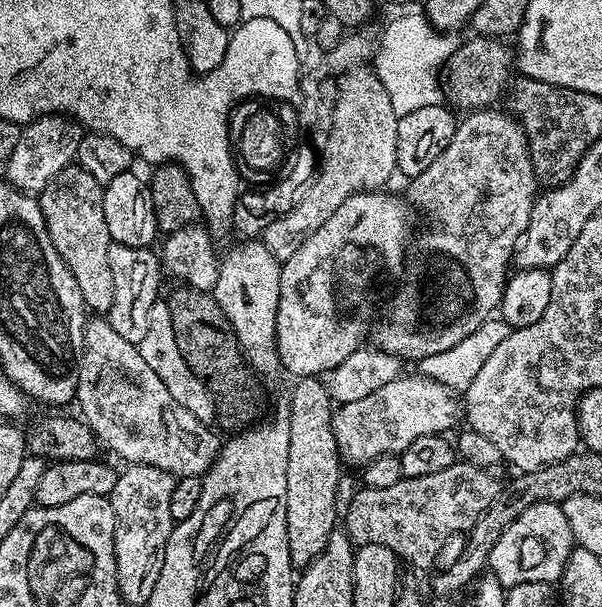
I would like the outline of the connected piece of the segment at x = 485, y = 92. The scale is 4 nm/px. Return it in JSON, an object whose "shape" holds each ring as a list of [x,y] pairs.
{"shape":[[[470,36],[463,46],[462,43],[455,45],[454,54],[444,67],[444,94],[448,102],[450,98],[451,107],[459,111],[462,109],[462,112],[485,110],[493,107],[497,103],[494,101],[507,93],[510,70],[512,74],[512,50],[506,45],[501,38],[481,36]]]}

